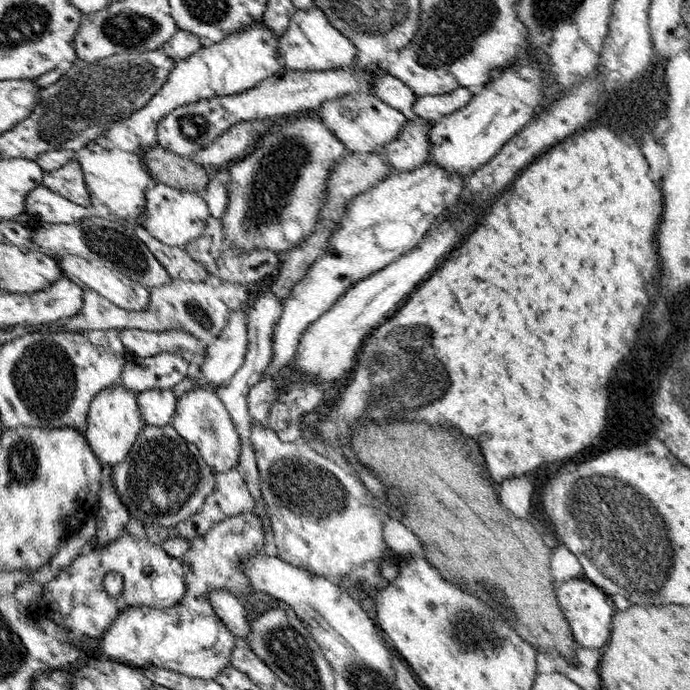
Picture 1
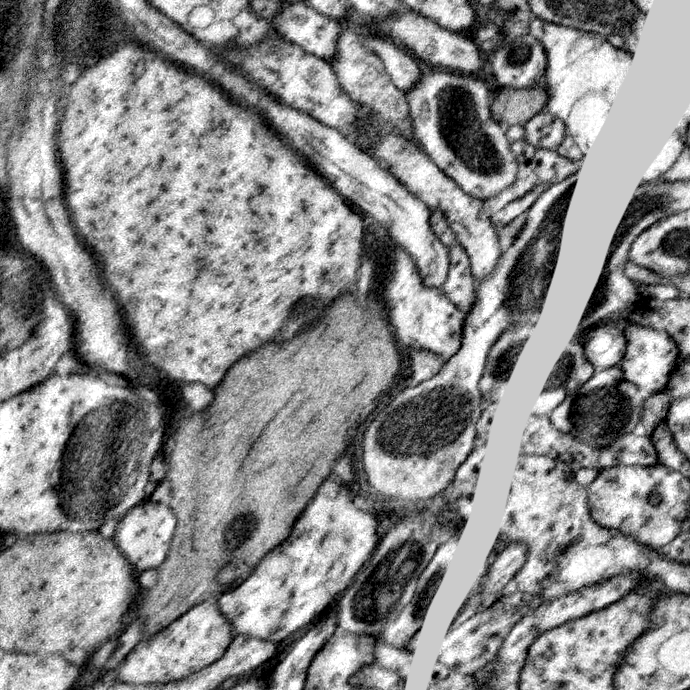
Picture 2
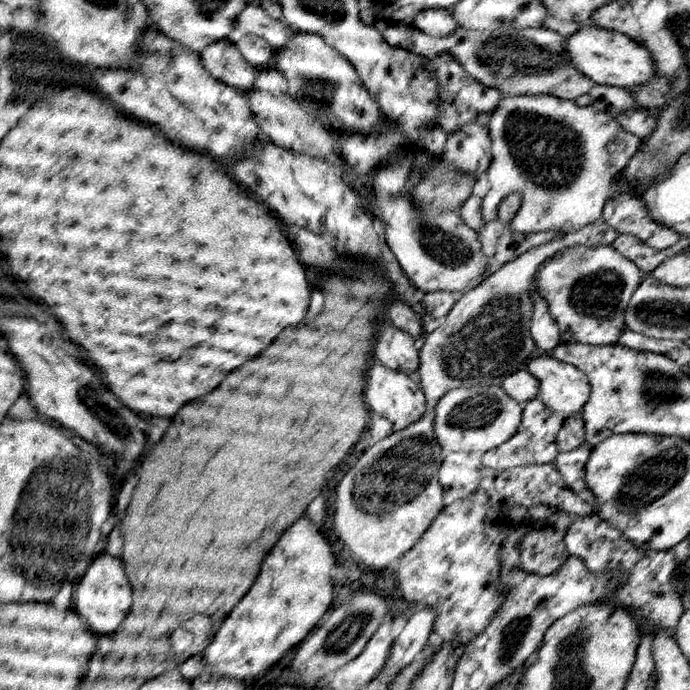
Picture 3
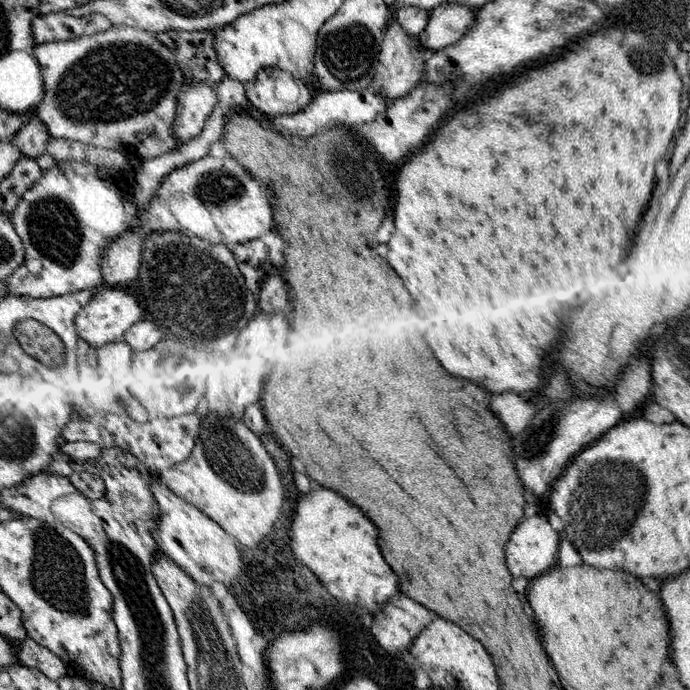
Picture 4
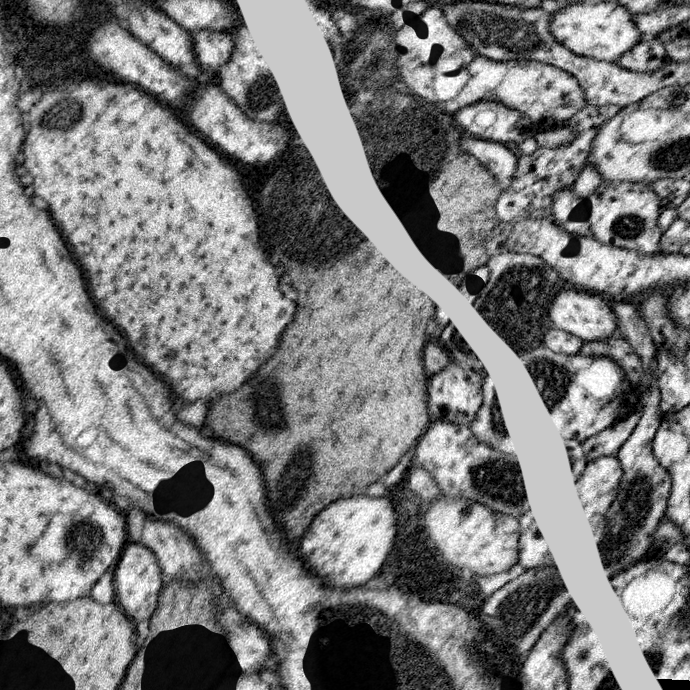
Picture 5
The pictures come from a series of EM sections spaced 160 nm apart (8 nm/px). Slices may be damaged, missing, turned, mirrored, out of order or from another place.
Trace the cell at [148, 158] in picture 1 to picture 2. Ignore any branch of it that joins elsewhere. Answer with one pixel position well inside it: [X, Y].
[511, 107]

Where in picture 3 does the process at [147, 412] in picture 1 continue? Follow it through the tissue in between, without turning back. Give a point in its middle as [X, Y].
[523, 387]

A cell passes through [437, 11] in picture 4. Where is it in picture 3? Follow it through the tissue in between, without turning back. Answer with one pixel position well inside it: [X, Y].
[223, 61]

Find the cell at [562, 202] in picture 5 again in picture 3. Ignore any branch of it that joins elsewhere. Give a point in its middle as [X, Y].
[471, 151]

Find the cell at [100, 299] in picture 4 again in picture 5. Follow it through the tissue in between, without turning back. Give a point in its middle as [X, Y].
[590, 317]

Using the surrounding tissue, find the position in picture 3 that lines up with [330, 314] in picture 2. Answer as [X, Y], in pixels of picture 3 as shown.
[290, 370]

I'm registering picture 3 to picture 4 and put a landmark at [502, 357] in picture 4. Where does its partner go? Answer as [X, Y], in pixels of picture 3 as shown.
[155, 367]

